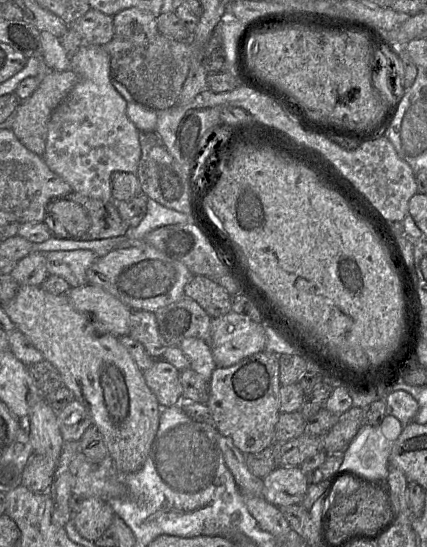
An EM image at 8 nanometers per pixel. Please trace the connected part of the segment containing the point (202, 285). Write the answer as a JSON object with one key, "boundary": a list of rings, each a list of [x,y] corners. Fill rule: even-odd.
{"boundary":[[[193,275],[184,287],[184,295],[196,301],[211,318],[232,310],[232,296],[209,277]]]}

